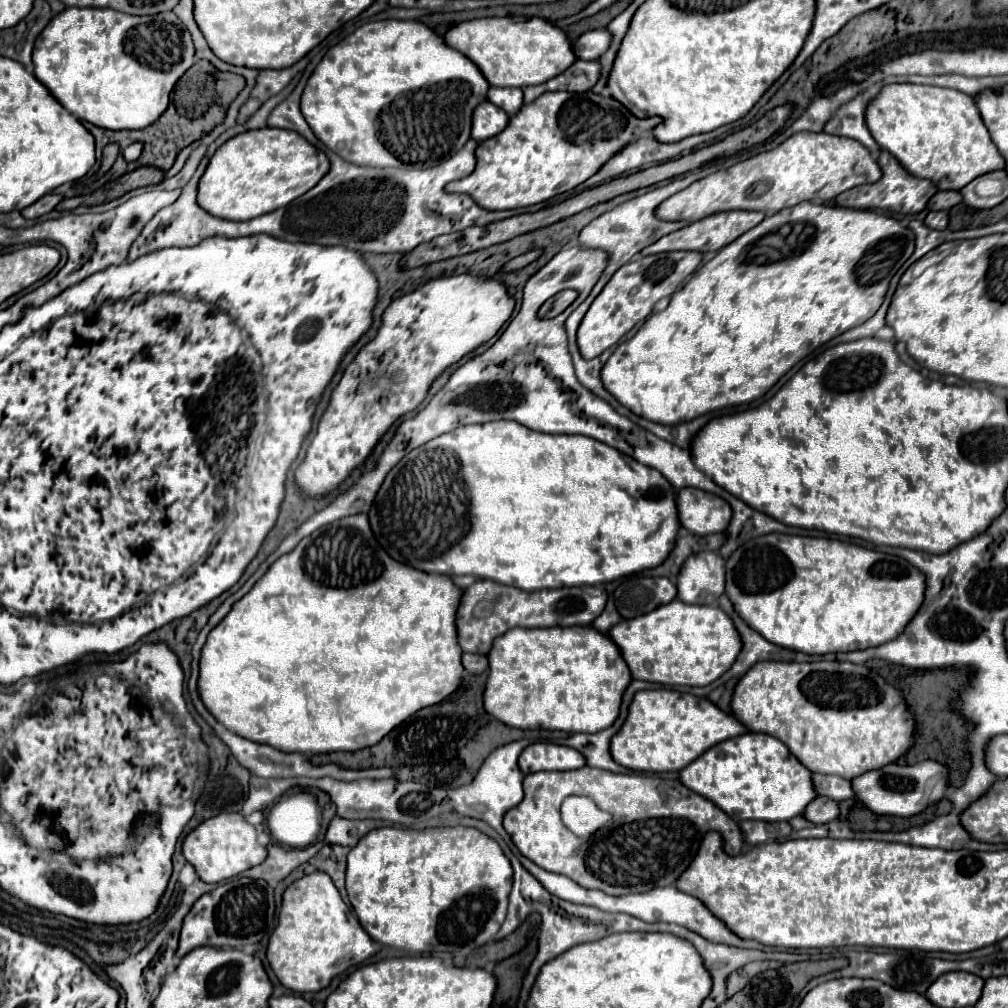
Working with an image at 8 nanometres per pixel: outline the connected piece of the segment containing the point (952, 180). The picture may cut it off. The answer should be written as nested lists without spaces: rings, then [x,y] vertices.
[[[888,84],[868,104],[866,124],[882,150],[888,150],[916,178],[932,180],[938,190],[962,190],[968,182],[972,182],[972,178],[1004,168],[1004,158],[990,140],[990,134],[980,118],[974,98],[952,88],[920,84]]]

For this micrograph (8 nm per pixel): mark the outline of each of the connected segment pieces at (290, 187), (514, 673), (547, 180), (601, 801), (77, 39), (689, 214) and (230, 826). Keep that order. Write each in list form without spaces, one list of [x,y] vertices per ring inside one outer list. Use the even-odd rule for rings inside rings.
[[[280,128],[248,130],[230,138],[212,156],[198,186],[198,204],[212,216],[252,220],[290,204],[314,188],[330,170],[330,160],[300,134]]]
[[[592,626],[514,628],[508,630],[508,634],[504,634],[502,638],[496,638],[494,648],[488,654],[488,660],[490,660],[490,676],[488,676],[486,690],[484,690],[484,708],[486,708],[486,712],[490,716],[494,716],[496,720],[500,720],[500,722],[504,722],[506,726],[512,726],[512,728],[546,728],[546,730],[564,730],[564,732],[596,732],[596,730],[604,730],[608,726],[612,726],[614,720],[618,718],[624,690],[632,682],[632,674],[630,674],[628,664],[624,662],[624,658],[620,654],[620,648],[612,642],[612,638],[608,638],[608,634],[602,634],[600,630],[594,630]]]
[[[592,90],[548,92],[536,98],[532,104],[526,104],[516,116],[512,116],[510,124],[498,136],[484,140],[476,148],[478,164],[474,172],[462,180],[448,184],[446,192],[464,192],[486,210],[510,210],[532,206],[586,182],[592,174],[596,174],[596,170],[600,170],[600,166],[604,166],[604,162],[608,162],[608,158],[618,154],[640,134],[654,130],[660,122],[660,116],[636,118],[622,102],[616,102],[616,98],[594,94]]]
[[[578,768],[572,772],[534,772],[524,778],[524,800],[506,812],[504,828],[510,834],[516,848],[534,864],[548,872],[564,874],[584,888],[596,888],[610,896],[624,896],[632,892],[648,892],[658,886],[672,886],[682,872],[694,860],[698,846],[706,832],[716,830],[724,838],[724,850],[728,854],[740,854],[744,848],[744,836],[740,826],[708,798],[684,788],[680,780],[638,776],[638,774],[614,774],[600,768]],[[566,796],[590,796],[600,810],[612,814],[610,826],[604,826],[586,842],[574,836],[560,820],[560,804]]]
[[[66,8],[40,32],[32,58],[34,76],[76,118],[108,130],[140,130],[168,108],[174,84],[194,64],[194,44],[174,12],[130,16],[112,8]]]
[[[798,132],[798,134],[792,134],[778,148],[752,156],[744,162],[738,162],[728,170],[718,170],[718,172],[694,182],[684,192],[670,196],[656,208],[656,216],[660,220],[684,220],[684,222],[698,222],[704,216],[724,212],[724,210],[758,210],[758,212],[764,212],[766,216],[770,216],[774,212],[780,212],[782,208],[792,208],[804,200],[834,198],[854,186],[872,184],[880,176],[882,176],[882,172],[880,172],[878,162],[872,158],[872,154],[860,142],[848,140],[842,136],[830,136],[826,132],[820,132],[820,134]]]
[[[228,812],[218,814],[206,822],[202,822],[196,830],[192,830],[182,844],[182,852],[186,860],[196,868],[198,876],[204,882],[216,884],[222,880],[228,880],[232,876],[238,876],[240,872],[254,868],[262,864],[268,856],[266,846],[260,846],[256,840],[256,828],[244,820],[240,812]]]

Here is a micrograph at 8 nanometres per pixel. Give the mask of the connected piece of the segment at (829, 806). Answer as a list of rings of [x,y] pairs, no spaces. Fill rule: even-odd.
[[[818,796],[816,802],[812,802],[812,806],[806,808],[804,818],[808,818],[814,824],[828,824],[828,822],[836,820],[838,814],[840,814],[840,808],[838,808],[838,802],[836,800]]]

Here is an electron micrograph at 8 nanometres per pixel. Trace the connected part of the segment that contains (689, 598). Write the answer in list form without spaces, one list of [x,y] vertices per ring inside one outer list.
[[[716,552],[692,554],[676,580],[678,598],[686,604],[716,604],[724,592],[724,558]]]

